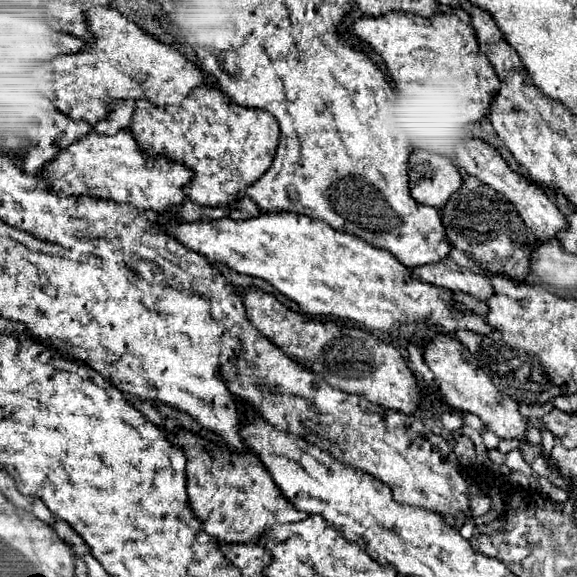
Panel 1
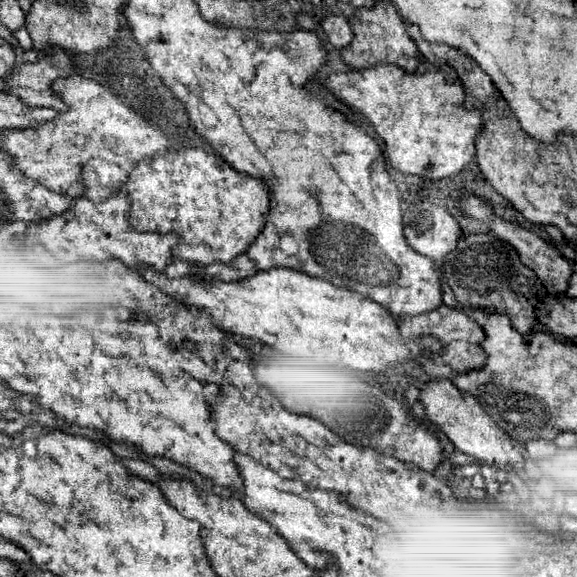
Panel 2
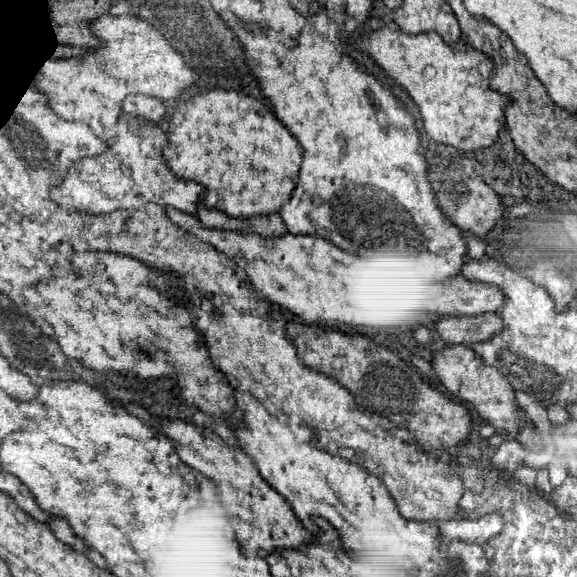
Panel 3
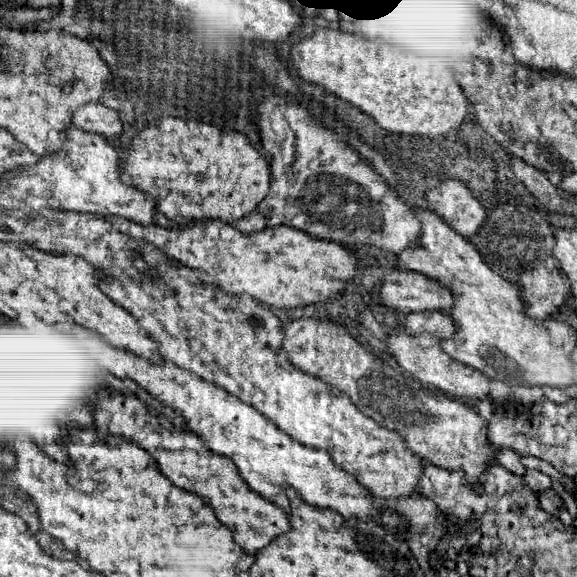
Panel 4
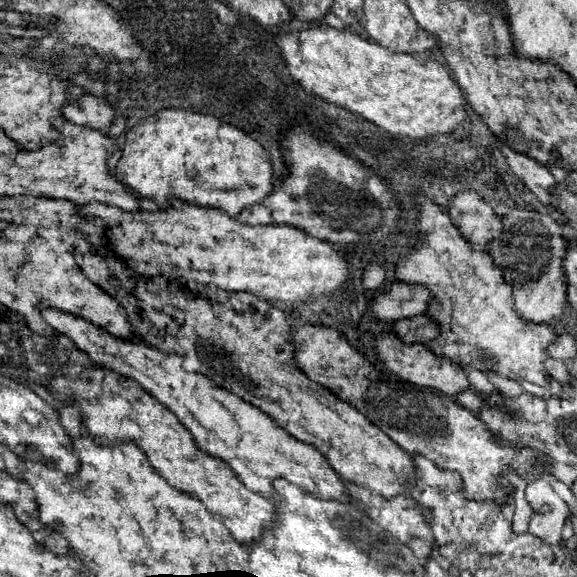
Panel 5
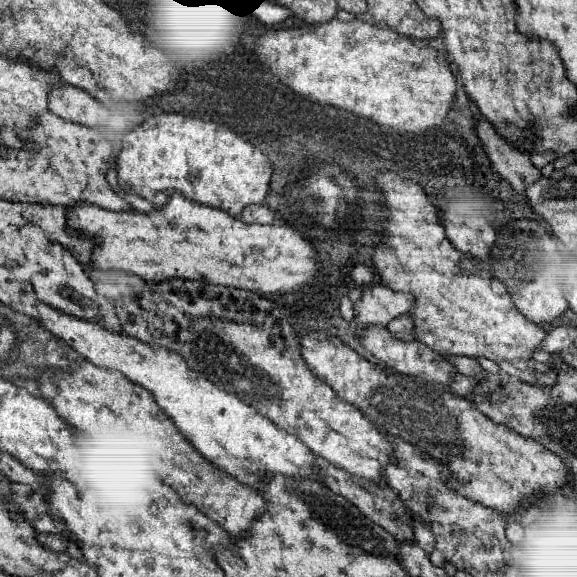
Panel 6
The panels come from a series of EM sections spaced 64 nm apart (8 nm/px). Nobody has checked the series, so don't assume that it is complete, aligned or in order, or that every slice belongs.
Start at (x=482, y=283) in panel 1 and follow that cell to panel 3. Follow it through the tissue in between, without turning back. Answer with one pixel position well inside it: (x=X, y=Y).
(x=450, y=298)

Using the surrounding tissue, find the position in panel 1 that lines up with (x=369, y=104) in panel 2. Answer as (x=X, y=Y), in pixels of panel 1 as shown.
(x=381, y=51)

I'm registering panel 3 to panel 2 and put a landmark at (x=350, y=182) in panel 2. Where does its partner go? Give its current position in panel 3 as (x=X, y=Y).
(x=387, y=149)

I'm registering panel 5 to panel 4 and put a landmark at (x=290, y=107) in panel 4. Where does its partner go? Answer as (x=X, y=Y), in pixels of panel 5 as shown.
(x=291, y=104)

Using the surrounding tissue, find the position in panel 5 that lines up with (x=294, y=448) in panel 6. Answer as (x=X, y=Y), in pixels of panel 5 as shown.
(x=296, y=451)

